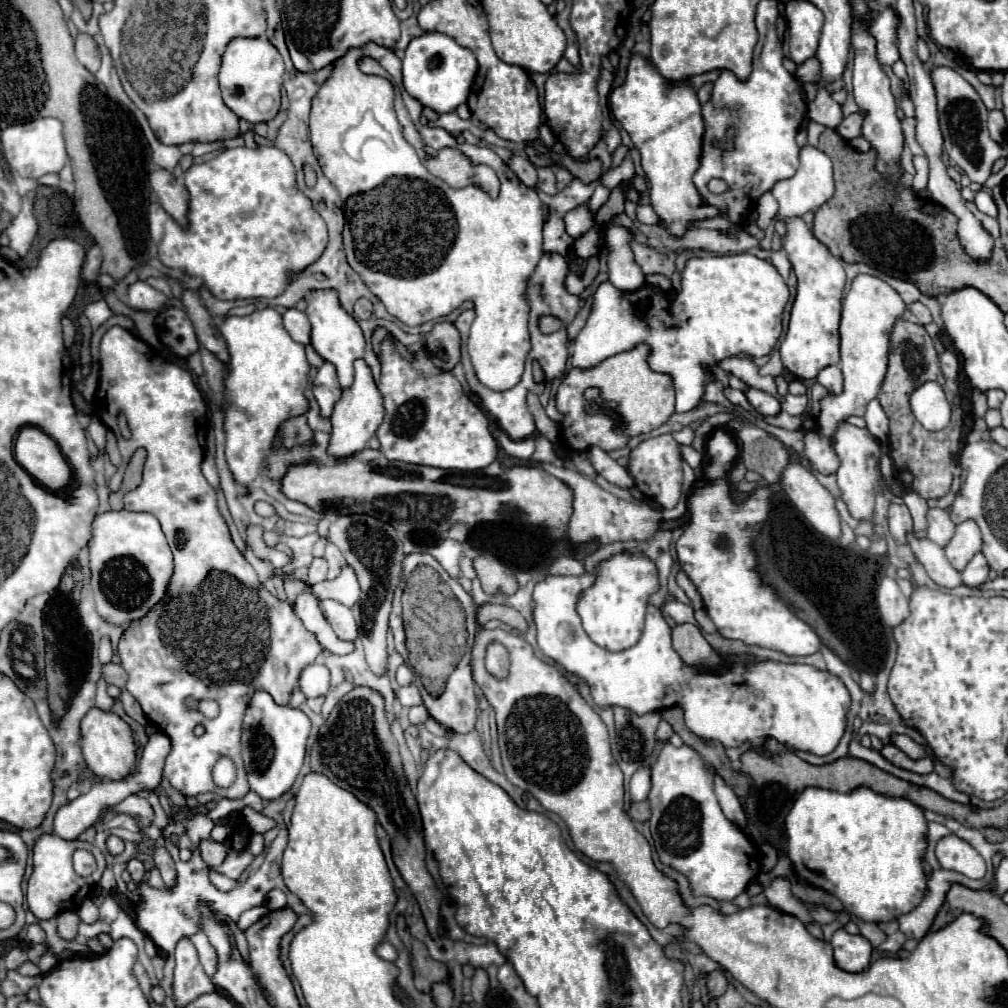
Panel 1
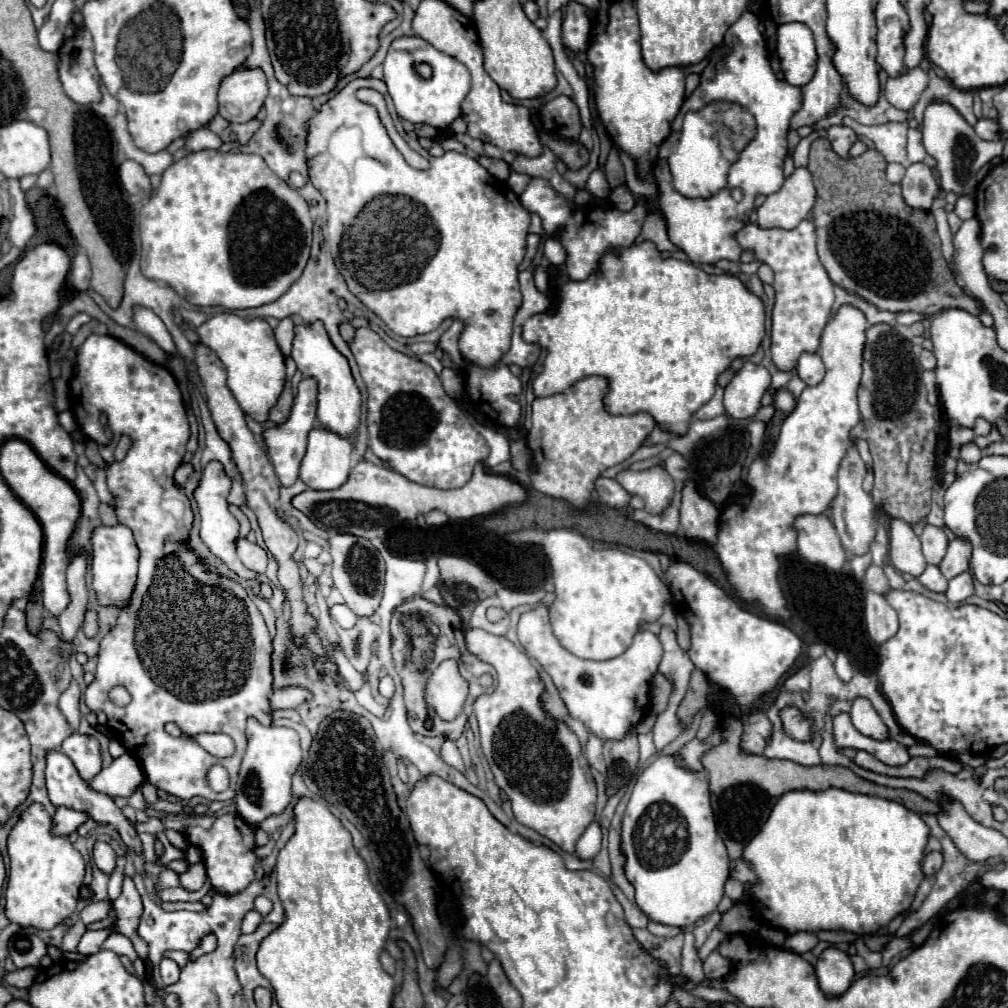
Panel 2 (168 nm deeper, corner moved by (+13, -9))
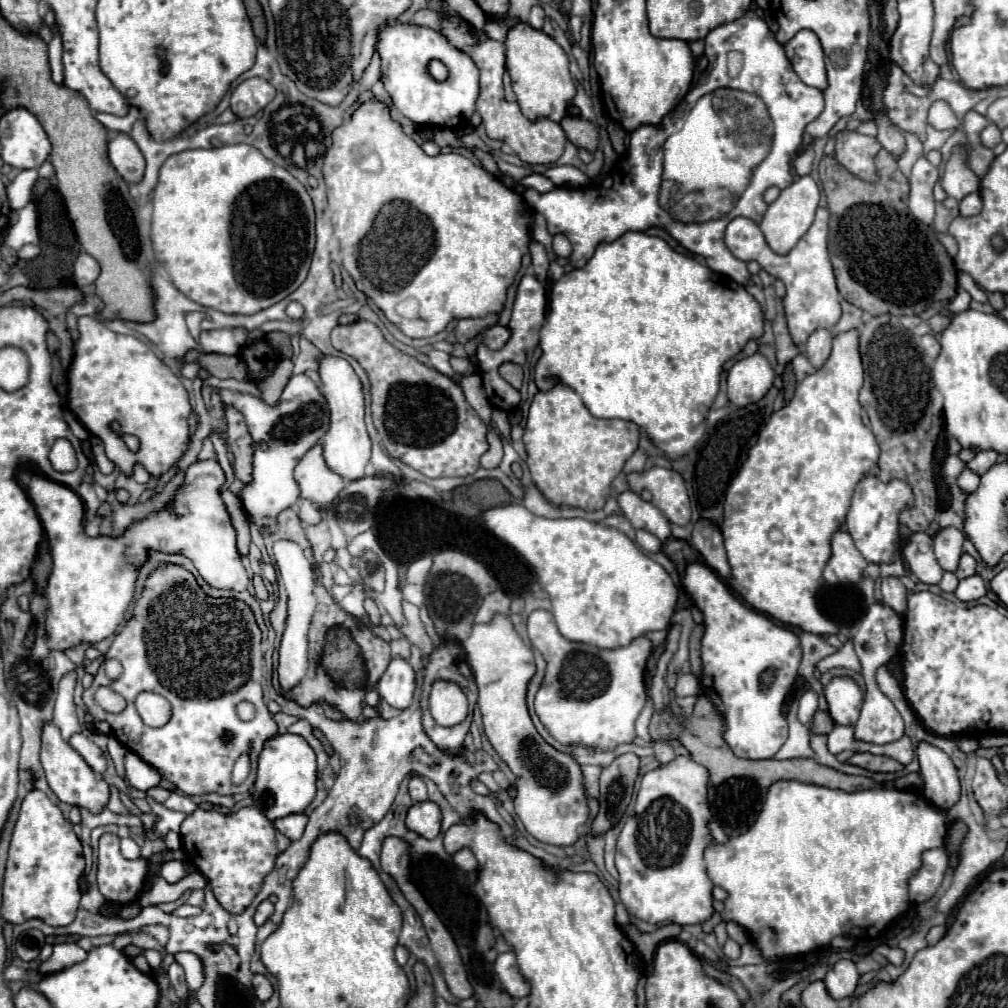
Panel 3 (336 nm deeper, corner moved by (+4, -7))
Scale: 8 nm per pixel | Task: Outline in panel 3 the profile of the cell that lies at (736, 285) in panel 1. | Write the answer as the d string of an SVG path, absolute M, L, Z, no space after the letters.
M626 232L616 242L600 244L584 268L554 282L550 308L540 328L542 356L536 364L536 386L542 392L558 382L570 386L596 418L636 422L658 448L678 458L704 438L706 428L701 426L720 390L722 366L742 352L746 342L760 340L762 334L764 312L744 286L674 252L658 236Z

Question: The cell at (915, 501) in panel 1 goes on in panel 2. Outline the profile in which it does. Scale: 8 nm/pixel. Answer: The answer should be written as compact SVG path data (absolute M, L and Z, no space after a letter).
M891 520L889 530L889 562L911 576L921 576L927 562L921 554L921 542L913 528L903 520Z

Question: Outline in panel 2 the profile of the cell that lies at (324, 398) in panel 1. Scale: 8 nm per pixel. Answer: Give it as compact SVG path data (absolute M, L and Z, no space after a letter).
M303 378L297 386L297 394L293 398L293 406L291 406L287 422L267 428L261 434L281 486L291 486L297 480L297 464L301 464L301 456L305 454L305 440L307 440L309 430L313 430L315 410L317 410L317 382Z

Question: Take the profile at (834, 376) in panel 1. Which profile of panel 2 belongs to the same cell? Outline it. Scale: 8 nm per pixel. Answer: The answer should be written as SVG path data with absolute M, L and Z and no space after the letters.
M803 352L799 362L797 362L797 368L795 372L799 374L799 378L805 382L805 384L819 384L825 376L825 366L821 362L821 356L817 352Z

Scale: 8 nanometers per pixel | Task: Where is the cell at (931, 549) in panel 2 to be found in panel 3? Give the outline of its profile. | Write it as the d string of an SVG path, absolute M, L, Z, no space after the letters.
M942 528L934 536L934 554L944 570L954 572L962 554L964 534L958 528Z

